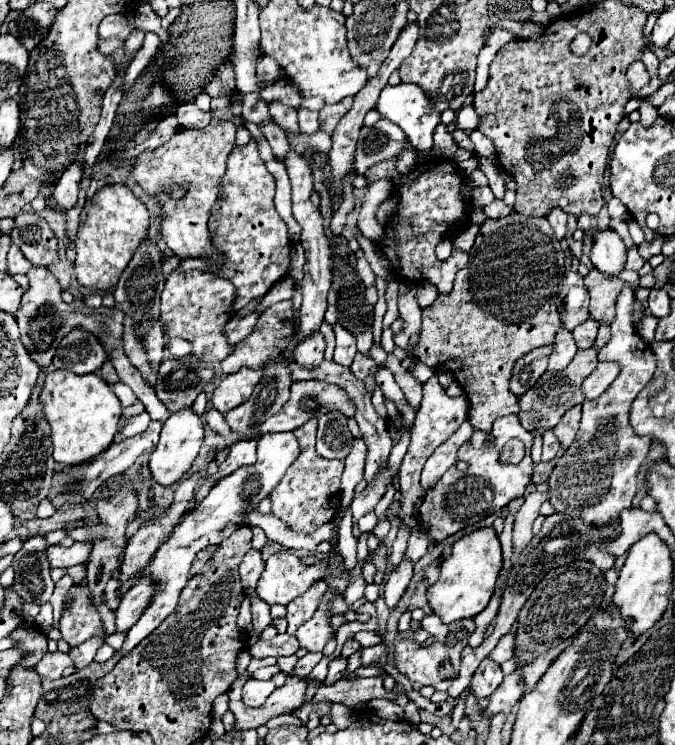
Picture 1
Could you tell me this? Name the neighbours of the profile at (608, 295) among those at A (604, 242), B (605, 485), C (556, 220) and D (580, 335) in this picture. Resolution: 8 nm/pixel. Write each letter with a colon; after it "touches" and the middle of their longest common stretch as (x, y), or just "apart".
A: touches (604, 272)
B: touches (615, 303)
C: apart
D: touches (595, 319)

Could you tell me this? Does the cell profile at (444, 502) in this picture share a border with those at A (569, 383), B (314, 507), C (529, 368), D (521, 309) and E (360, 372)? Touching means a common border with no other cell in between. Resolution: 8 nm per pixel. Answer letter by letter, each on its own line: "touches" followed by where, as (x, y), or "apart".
A: touches (522, 424)
B: apart
C: apart
D: touches (493, 422)
E: apart

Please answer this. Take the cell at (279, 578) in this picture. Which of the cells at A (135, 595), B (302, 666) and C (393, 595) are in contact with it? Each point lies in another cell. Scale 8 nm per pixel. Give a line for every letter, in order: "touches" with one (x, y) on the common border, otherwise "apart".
A: apart
B: apart
C: apart

